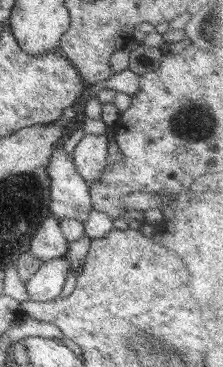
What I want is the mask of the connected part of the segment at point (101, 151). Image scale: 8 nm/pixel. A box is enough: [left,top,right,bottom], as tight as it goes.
[73,133,109,185]

